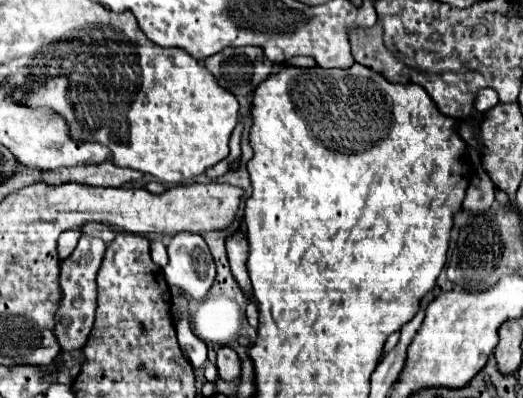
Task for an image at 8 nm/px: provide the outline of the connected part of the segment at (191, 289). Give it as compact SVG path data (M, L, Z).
M176 233L170 243L168 243L168 265L164 267L164 275L166 281L170 285L178 285L184 289L186 295L194 297L194 299L202 299L208 289L214 283L214 275L216 275L216 267L214 267L214 259L206 247L206 241L196 235L196 233Z

